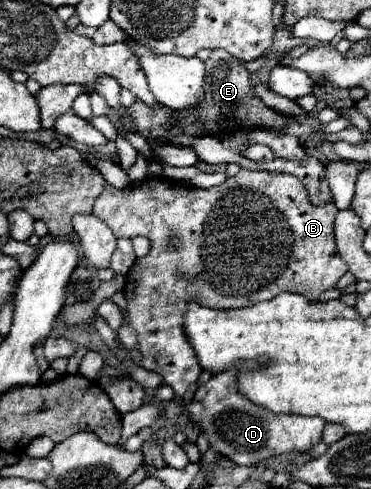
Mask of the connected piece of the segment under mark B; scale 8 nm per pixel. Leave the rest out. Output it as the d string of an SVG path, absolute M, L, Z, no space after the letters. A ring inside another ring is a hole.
M240 169L238 175L210 189L182 185L166 177L146 177L144 181L132 183L124 189L106 185L94 201L94 215L98 215L116 237L142 235L150 239L148 255L136 259L126 275L124 295L128 301L130 325L138 333L142 367L162 375L162 383L174 389L174 399L162 411L166 421L176 421L180 417L182 395L192 383L196 383L202 371L194 349L188 345L182 331L182 313L186 311L186 303L196 301L212 309L248 307L268 301L282 291L300 293L306 299L316 301L320 293L332 289L348 271L348 265L338 255L334 243L336 213L338 209L334 203L312 205L306 185L288 173Z

